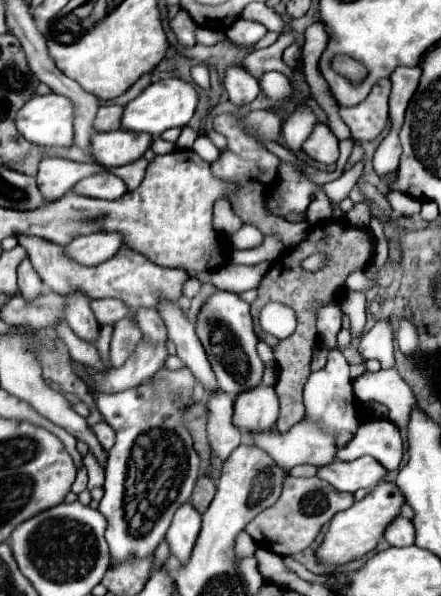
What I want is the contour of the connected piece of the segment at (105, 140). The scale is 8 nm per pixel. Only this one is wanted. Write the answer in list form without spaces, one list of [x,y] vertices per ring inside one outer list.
[[[114,130],[114,132],[96,132],[92,136],[92,158],[102,166],[124,166],[144,156],[150,148],[154,136],[146,132],[132,130]]]

